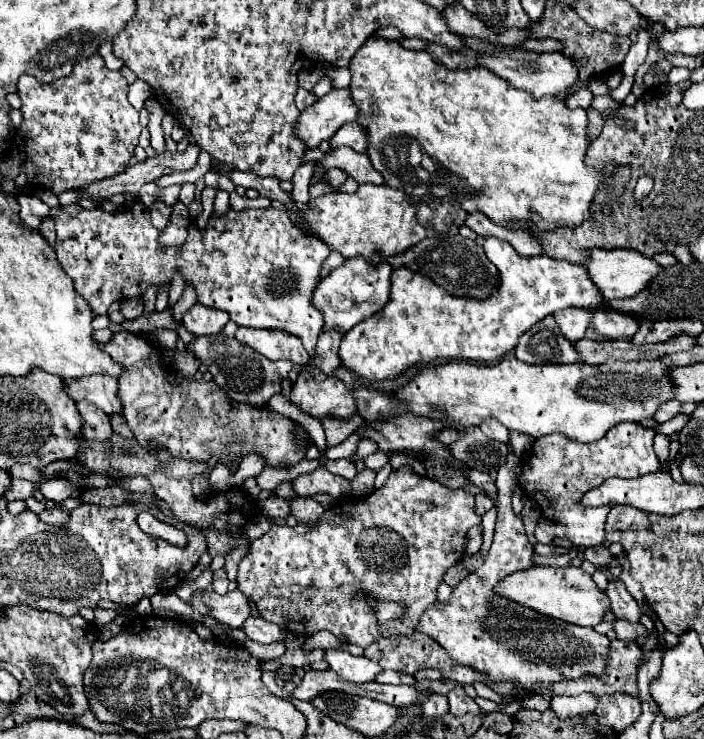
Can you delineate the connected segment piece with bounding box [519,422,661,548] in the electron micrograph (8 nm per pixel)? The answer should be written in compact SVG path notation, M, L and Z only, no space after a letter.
M621 422L619 426L609 430L605 438L591 444L575 442L563 434L537 438L531 452L523 458L519 486L541 506L547 520L563 524L567 528L567 538L573 542L575 548L599 546L605 540L603 528L613 506L585 508L579 500L587 490L599 486L611 476L639 478L643 474L659 472L661 464L653 452L653 438L655 430L645 428L637 422Z

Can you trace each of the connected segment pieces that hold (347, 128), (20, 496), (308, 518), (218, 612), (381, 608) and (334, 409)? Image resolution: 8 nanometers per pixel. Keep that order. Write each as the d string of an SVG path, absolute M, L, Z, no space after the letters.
M349 122L337 130L337 134L331 138L331 148L339 146L349 146L359 154L367 154L367 144L369 144L369 134L365 134L365 128L359 126L357 122Z
M13 478L9 490L3 496L7 496L7 500L25 500L25 498L31 498L33 492L35 492L35 486L31 482Z
M295 498L291 500L291 508L293 508L293 516L297 518L297 522L307 524L307 526L315 526L325 512L325 508L317 504L313 498Z
M241 590L227 592L225 596L219 596L215 592L205 592L203 602L213 608L211 612L213 618L217 618L223 624L229 624L231 628L243 626L247 616L251 616L251 600Z
M379 602L379 604L375 604L375 612L377 612L379 622L387 622L387 620L399 618L403 614L403 606L395 604L395 602Z
M305 366L299 372L291 390L291 402L321 420L349 420L357 412L349 390L345 390L337 378L321 374L321 370L313 370L311 366Z

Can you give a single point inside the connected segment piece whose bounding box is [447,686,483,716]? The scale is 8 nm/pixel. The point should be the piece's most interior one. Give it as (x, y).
(460, 703)

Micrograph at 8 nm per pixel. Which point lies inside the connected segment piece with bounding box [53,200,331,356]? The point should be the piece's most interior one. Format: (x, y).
(255, 264)

